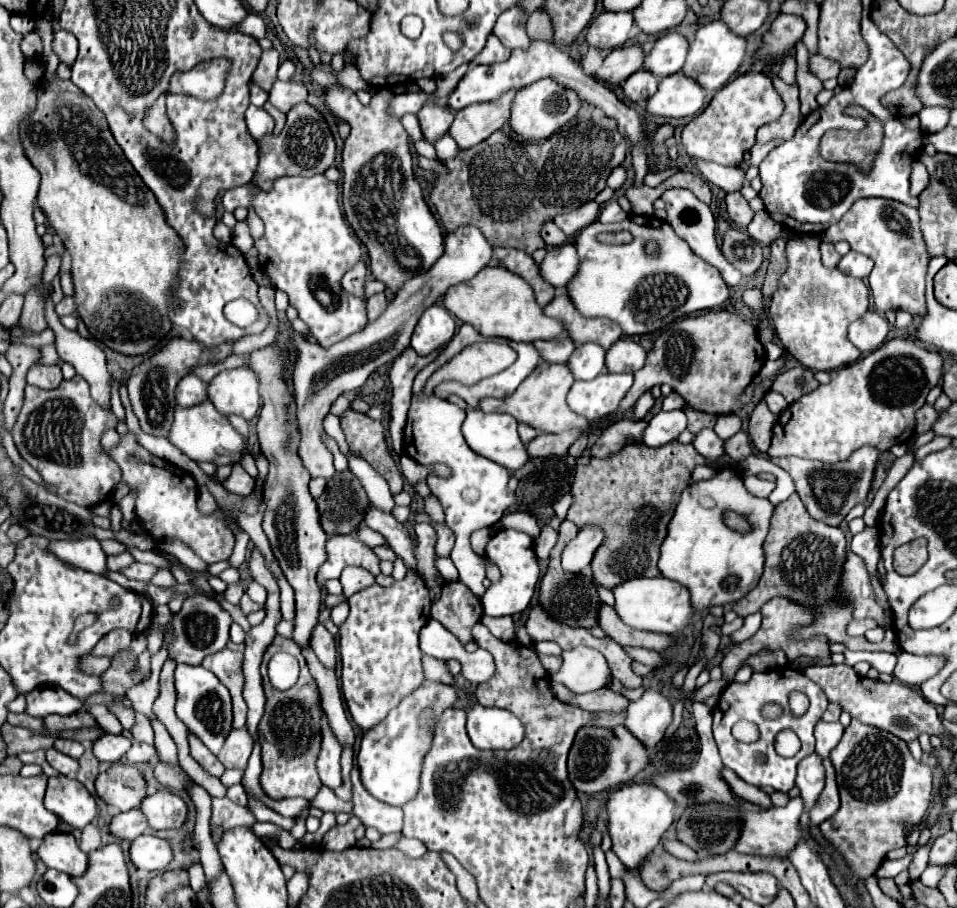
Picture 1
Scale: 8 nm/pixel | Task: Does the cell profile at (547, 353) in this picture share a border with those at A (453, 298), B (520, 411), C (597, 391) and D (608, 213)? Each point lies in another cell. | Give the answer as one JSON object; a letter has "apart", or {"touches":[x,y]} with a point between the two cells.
{"A":{"touches":[548,339]},"B":{"touches":[552,363]},"C":"apart","D":"apart"}

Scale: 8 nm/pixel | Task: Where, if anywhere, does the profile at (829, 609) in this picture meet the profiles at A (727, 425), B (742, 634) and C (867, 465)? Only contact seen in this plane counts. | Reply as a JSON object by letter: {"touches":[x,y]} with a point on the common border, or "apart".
{"A":"apart","B":{"touches":[751,613]},"C":{"touches":[810,514]}}

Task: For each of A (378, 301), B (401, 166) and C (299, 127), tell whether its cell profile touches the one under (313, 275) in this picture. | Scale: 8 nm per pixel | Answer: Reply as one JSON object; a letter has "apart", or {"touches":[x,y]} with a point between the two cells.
{"A":{"touches":[365,309]},"B":{"touches":[347,221]},"C":{"touches":[282,176]}}

